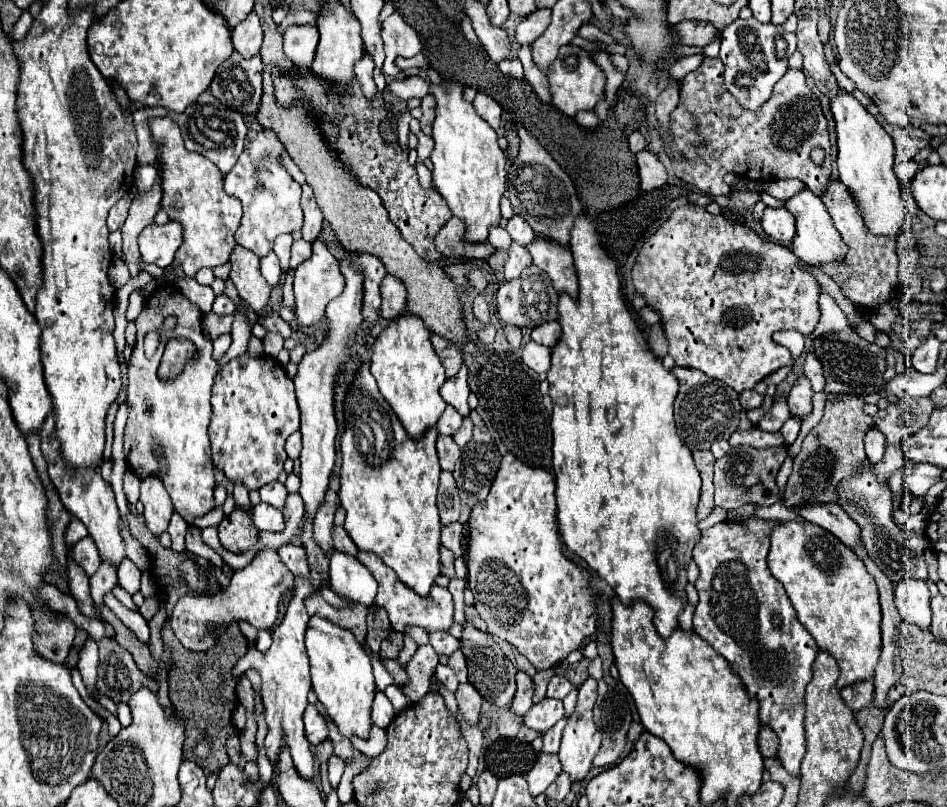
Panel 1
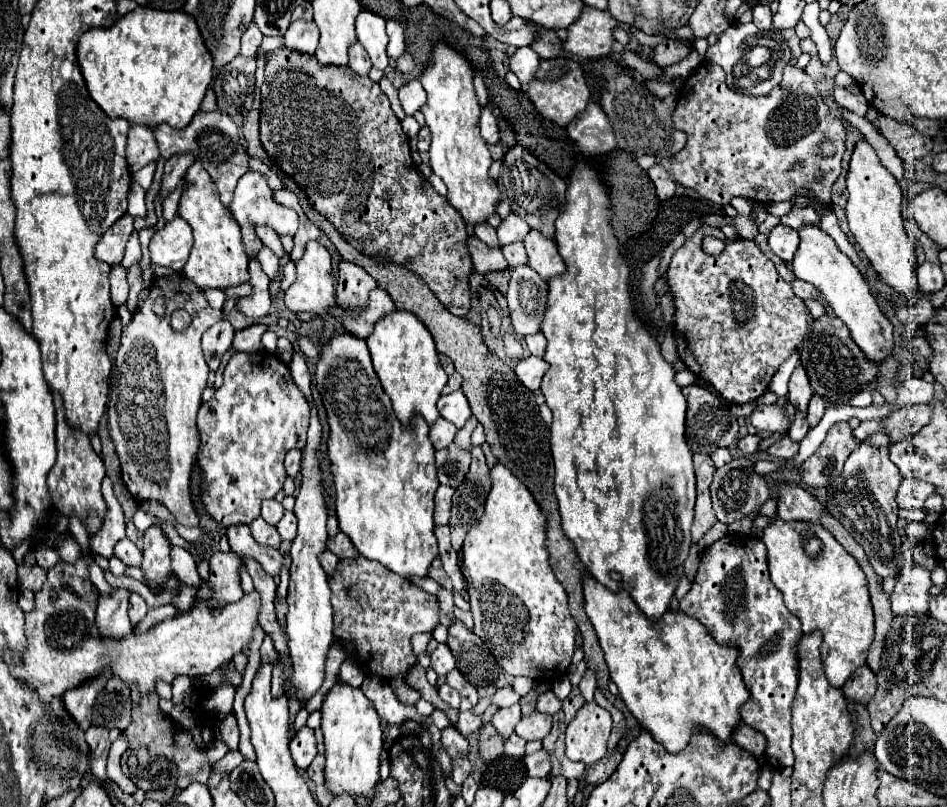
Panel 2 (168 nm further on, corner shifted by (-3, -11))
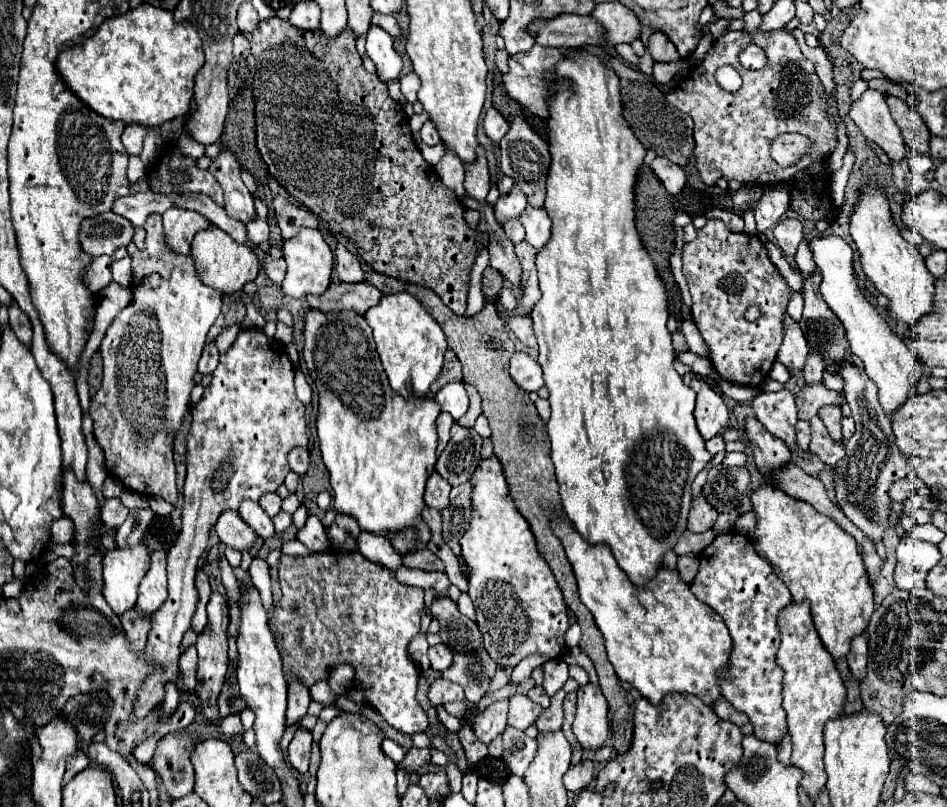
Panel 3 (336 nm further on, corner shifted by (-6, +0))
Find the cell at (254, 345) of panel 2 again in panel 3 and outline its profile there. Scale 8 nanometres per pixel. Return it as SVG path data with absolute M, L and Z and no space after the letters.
M228 326L228 328L224 328L224 330L218 334L218 338L214 340L218 352L226 352L226 350L232 346L232 342L236 340L238 332L240 332L240 326Z

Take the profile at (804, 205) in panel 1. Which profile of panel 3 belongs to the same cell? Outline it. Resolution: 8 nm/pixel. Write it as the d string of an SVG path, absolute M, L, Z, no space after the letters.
M838 236L814 238L810 242L810 250L814 252L814 262L822 270L822 296L830 310L840 318L846 338L850 342L850 350L864 362L864 372L878 386L880 404L886 414L894 414L902 408L908 398L914 394L918 380L922 378L922 364L916 360L916 354L890 330L884 316L876 312L876 308L868 302L868 298L858 290L858 282L852 268L852 248Z

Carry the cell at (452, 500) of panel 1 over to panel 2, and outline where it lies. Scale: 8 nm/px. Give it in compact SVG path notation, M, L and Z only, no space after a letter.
M439 485L437 493L435 493L435 525L449 525L451 495L453 495L453 487Z

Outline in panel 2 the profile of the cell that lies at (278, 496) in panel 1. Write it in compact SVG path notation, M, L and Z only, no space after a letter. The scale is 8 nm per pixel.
M267 499L267 501L263 501L263 505L261 505L261 517L267 521L267 523L271 523L271 525L277 525L279 521L281 521L281 517L283 517L283 505L279 503L279 501L275 501L275 499Z

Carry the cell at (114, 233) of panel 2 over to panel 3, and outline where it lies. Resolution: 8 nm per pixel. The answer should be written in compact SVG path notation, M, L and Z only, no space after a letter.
M114 212L96 214L82 222L78 242L82 252L90 256L112 256L116 248L132 242L132 224Z

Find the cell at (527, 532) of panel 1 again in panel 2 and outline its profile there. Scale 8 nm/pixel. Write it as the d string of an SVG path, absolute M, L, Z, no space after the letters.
M495 465L491 469L493 487L485 501L483 517L471 525L463 543L461 571L467 581L467 593L471 597L471 613L475 621L475 633L495 655L497 663L509 675L523 675L529 679L553 677L565 673L571 665L577 639L577 623L569 613L567 591L557 581L547 553L547 517L537 505L535 497L527 493L527 487L505 467Z

